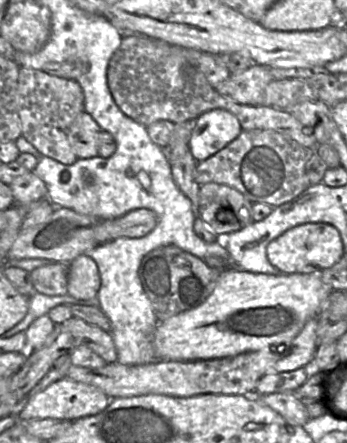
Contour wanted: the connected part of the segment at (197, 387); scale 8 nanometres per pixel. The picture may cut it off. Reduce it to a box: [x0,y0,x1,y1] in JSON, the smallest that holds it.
[66,318,318,398]

